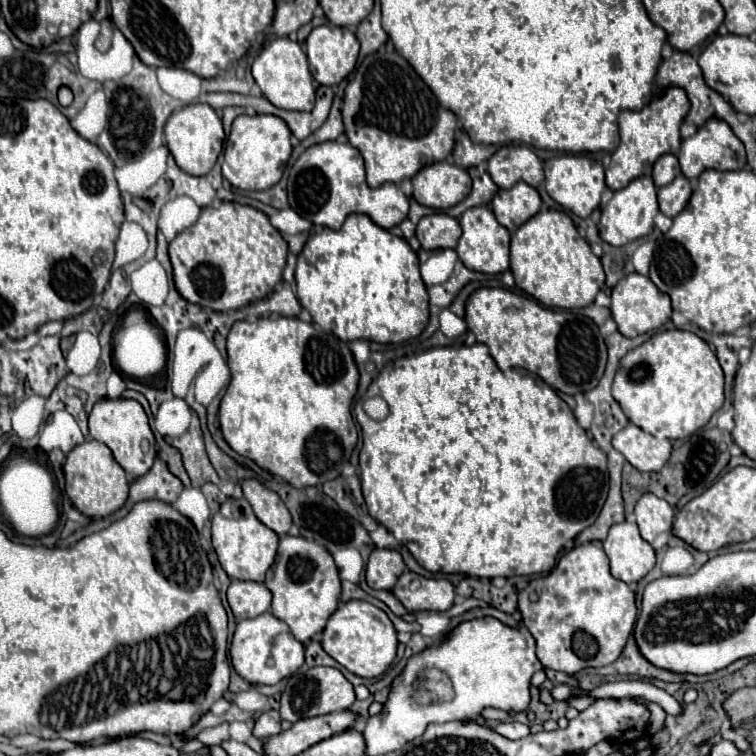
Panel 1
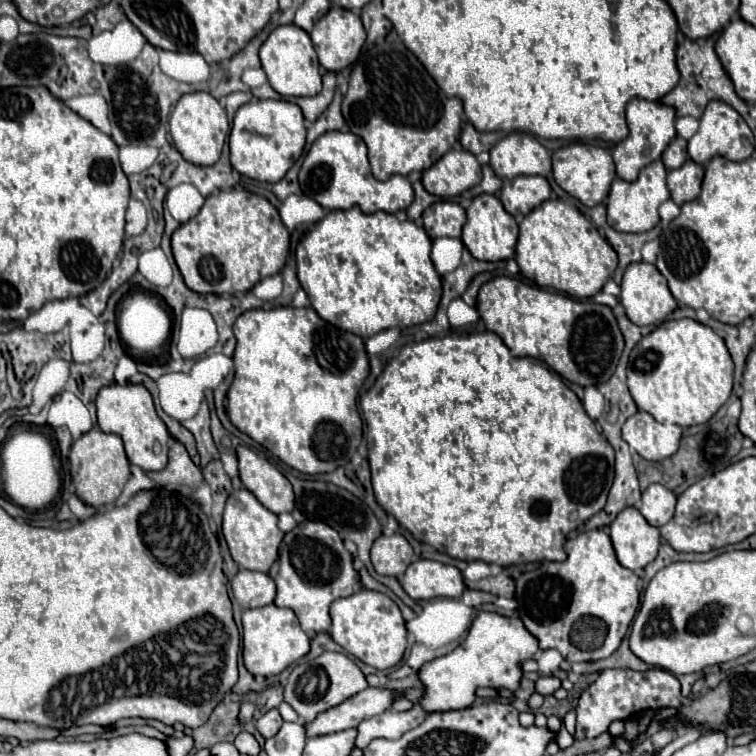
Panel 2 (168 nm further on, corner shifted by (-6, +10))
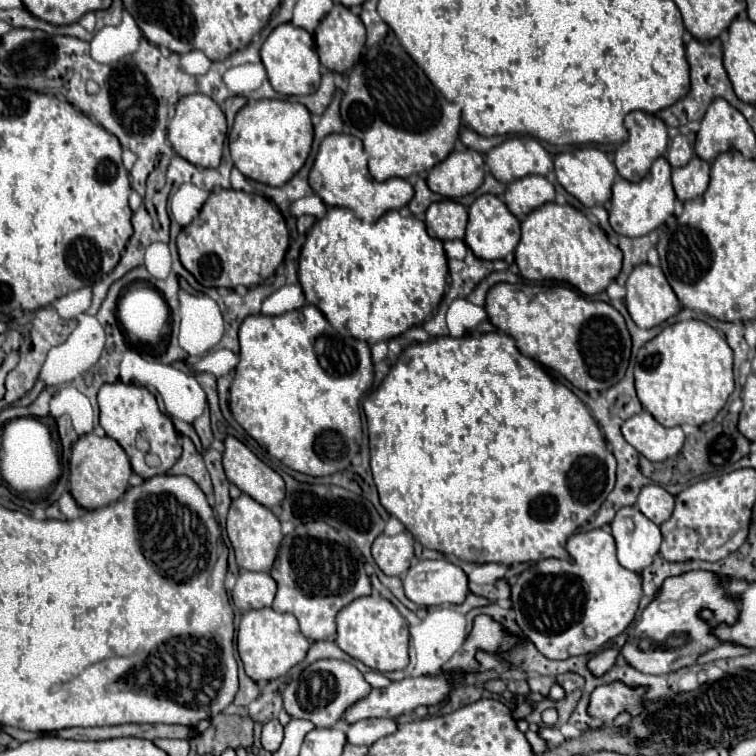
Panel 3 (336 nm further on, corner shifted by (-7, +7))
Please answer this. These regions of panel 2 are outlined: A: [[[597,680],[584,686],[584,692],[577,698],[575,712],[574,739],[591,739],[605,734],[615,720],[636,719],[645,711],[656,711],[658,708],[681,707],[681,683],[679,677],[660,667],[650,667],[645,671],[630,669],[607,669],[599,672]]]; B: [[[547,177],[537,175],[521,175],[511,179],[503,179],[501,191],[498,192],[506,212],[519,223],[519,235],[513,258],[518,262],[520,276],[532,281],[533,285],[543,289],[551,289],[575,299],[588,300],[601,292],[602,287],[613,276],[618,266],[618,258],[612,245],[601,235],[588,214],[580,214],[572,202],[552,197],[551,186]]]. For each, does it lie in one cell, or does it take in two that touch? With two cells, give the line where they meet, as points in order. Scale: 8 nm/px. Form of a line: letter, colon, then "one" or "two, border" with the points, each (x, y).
A: one
B: two, border (552, 197), (545, 199), (534, 207), (519, 223)

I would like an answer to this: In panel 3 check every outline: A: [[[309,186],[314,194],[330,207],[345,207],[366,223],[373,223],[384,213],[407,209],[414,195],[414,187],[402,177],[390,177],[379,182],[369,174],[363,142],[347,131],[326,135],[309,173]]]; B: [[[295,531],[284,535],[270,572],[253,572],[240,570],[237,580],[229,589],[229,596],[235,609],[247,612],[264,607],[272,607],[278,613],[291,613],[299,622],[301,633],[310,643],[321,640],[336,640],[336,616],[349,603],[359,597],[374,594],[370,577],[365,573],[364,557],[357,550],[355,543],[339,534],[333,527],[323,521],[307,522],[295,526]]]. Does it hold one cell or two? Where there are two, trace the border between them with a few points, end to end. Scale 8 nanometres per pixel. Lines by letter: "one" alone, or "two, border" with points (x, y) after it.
A: one
B: two, border (270, 572), (270, 576), (276, 585), (271, 603), (272, 606)

